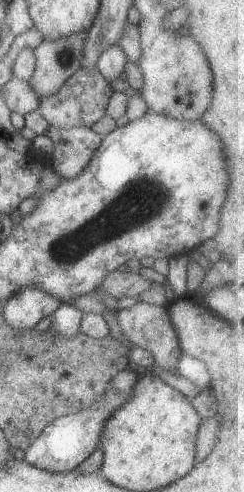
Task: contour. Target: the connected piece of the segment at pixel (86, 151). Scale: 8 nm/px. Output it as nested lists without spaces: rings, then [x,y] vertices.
[[[38,109],[24,115],[24,126],[35,133],[45,135],[53,143],[52,154],[48,156],[53,169],[61,178],[77,177],[85,165],[89,165],[91,155],[101,143],[101,136],[89,128],[62,130],[49,125]]]

